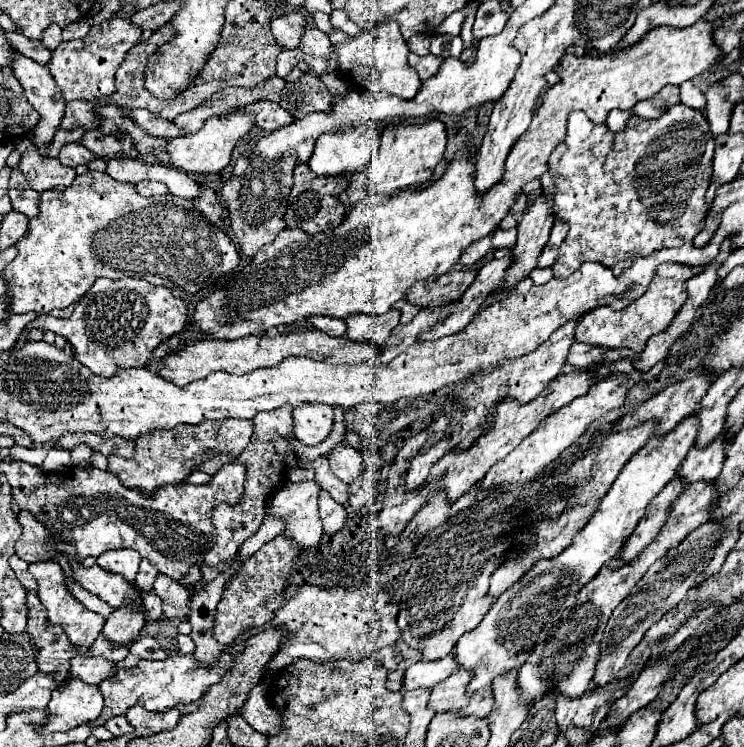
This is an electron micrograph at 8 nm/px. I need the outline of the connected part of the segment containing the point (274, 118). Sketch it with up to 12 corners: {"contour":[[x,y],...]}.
{"contour":[[257,101],[239,111],[255,113],[255,125],[267,131],[293,123],[283,107]]}

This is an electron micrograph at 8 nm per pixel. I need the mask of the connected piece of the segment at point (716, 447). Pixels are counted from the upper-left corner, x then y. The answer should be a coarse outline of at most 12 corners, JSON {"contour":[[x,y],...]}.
{"contour":[[727,441],[691,449],[677,477],[691,485],[713,481],[725,461]]}

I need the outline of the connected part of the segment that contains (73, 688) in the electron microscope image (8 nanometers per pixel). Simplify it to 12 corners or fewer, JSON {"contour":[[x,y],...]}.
{"contour":[[81,679],[51,693],[49,725],[69,731],[99,717],[103,695]]}

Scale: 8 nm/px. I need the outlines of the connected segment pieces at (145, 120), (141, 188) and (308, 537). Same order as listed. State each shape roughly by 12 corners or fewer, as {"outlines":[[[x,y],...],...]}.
{"outlines":[[[133,109],[129,117],[155,137],[185,135],[173,121],[147,109]],[[141,181],[135,185],[143,197],[167,195],[169,189],[159,181]],[[287,481],[271,513],[301,549],[323,535],[317,481]]]}

